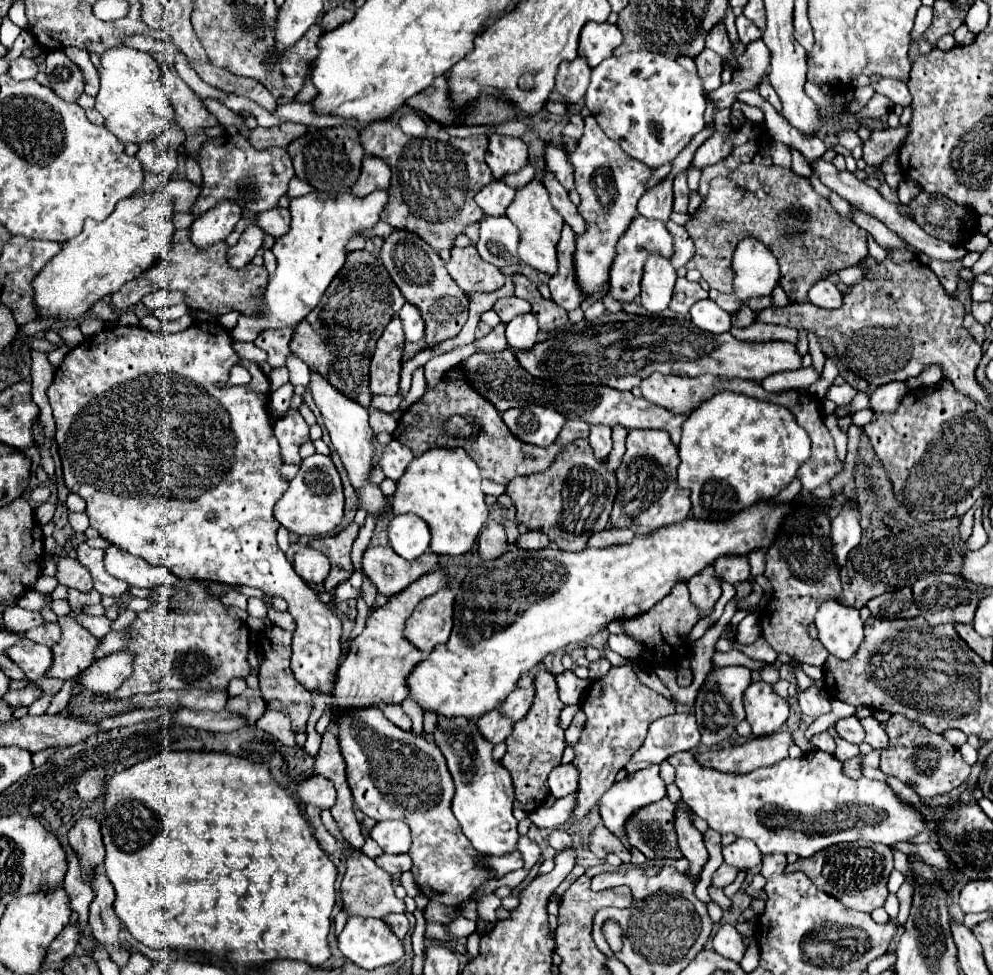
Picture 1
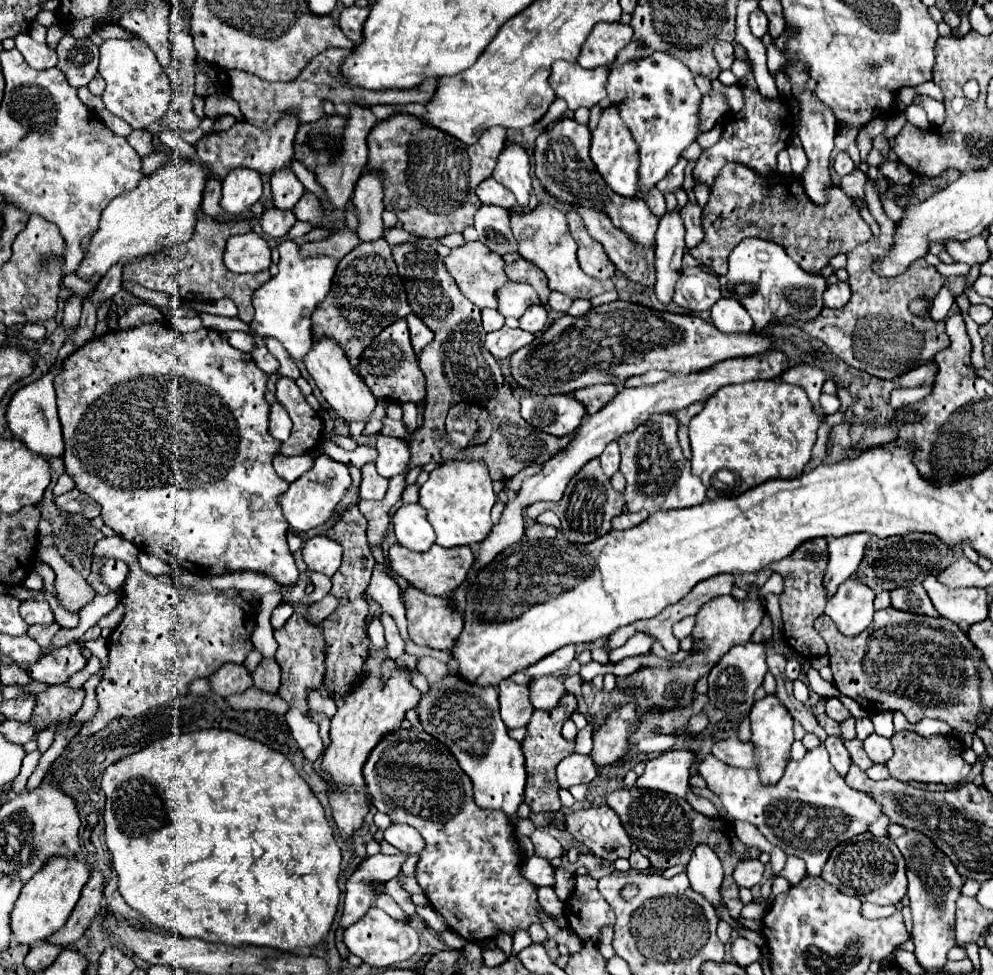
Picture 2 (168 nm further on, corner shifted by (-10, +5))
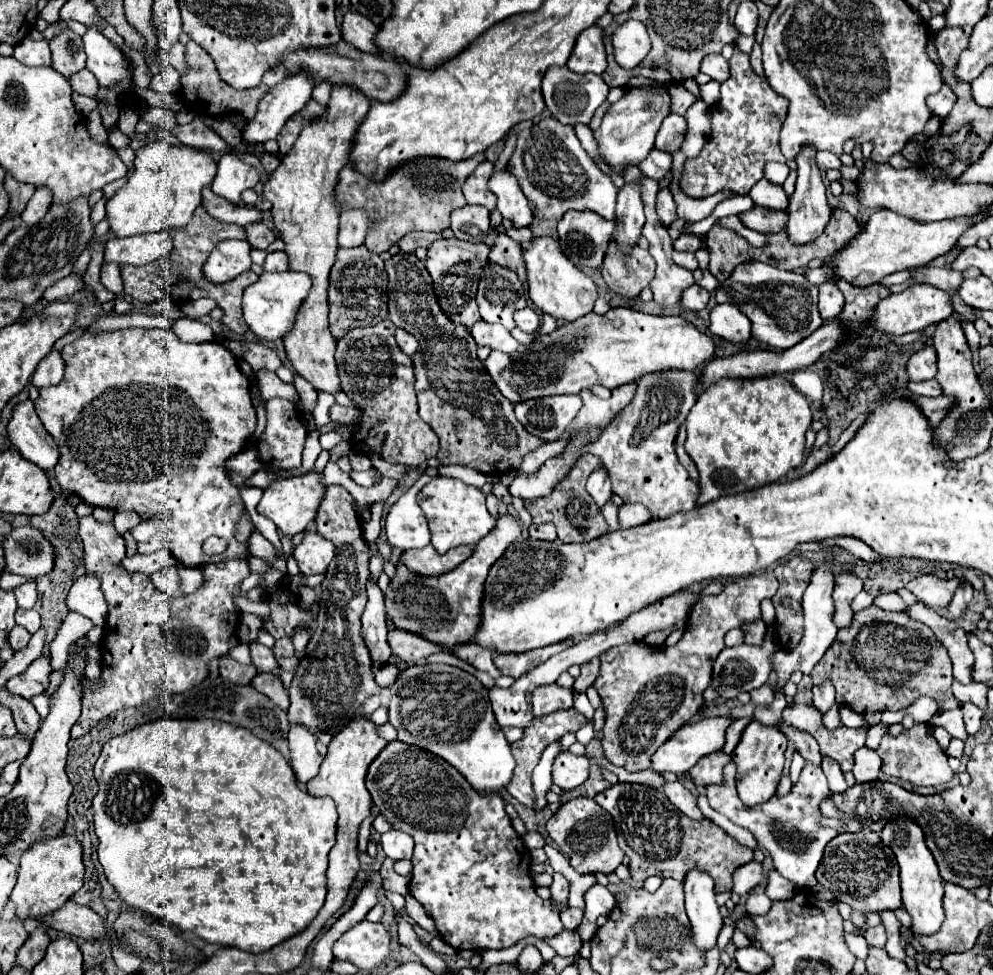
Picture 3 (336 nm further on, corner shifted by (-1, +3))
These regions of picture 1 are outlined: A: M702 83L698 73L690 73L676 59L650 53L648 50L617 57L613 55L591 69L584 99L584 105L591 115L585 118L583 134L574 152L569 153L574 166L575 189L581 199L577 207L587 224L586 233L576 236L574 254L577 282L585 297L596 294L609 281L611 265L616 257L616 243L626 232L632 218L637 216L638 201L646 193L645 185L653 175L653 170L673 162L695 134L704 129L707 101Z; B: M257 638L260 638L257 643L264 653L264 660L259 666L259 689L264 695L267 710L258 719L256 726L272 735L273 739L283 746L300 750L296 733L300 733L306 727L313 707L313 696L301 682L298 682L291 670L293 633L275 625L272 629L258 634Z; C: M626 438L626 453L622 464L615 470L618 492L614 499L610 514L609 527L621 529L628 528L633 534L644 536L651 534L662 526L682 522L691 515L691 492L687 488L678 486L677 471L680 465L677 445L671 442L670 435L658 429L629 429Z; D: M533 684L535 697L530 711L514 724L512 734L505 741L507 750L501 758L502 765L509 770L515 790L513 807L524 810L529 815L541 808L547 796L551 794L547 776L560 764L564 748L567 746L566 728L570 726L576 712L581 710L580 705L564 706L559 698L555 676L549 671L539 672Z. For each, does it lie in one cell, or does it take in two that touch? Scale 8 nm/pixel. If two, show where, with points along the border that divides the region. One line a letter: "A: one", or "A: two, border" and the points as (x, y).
A: two, border (591, 114), (609, 137), (631, 157), (647, 165), (652, 170)
B: two, border (267, 709), (275, 709), (284, 713), (289, 718), (290, 725), (295, 733)
C: one
D: two, border (565, 706), (559, 712), (557, 722), (564, 731)

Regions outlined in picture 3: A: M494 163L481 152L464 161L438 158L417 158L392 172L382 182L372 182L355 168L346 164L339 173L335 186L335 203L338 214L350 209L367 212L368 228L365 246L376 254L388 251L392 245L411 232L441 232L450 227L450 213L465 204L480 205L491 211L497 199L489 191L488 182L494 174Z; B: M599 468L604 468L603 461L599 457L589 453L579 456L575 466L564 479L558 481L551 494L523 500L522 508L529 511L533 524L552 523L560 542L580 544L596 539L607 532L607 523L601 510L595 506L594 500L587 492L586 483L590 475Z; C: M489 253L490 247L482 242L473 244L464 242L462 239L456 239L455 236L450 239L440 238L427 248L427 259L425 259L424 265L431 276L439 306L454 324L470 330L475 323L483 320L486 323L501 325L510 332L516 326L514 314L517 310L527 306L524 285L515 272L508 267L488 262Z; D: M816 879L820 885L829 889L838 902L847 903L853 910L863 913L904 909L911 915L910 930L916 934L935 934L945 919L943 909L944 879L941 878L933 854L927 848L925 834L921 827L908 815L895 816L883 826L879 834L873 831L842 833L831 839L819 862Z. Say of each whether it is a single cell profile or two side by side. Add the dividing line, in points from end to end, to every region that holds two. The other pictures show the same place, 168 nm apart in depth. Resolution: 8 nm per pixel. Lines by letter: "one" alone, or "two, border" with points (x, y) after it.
A: two, border (485, 160), (464, 180), (461, 191), (466, 203)
B: one
C: two, border (488, 262), (485, 265), (484, 273), (478, 281), (475, 293), (475, 302), (481, 319)
D: two, border (878, 834), (896, 858), (903, 905)

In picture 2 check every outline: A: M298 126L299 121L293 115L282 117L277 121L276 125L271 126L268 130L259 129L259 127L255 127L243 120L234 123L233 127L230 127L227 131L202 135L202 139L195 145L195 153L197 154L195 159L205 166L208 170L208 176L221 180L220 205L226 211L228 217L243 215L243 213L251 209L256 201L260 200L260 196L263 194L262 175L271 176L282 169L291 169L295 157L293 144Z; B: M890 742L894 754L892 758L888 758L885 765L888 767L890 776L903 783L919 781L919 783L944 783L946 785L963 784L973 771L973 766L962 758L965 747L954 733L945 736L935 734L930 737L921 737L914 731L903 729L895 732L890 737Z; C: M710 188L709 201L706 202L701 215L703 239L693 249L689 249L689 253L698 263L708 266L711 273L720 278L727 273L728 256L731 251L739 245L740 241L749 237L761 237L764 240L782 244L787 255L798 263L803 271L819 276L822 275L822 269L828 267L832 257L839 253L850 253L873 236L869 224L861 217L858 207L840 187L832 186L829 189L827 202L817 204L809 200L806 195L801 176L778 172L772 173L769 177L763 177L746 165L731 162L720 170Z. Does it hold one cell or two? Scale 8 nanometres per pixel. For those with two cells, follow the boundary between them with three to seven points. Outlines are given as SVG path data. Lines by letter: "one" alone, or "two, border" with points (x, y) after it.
A: two, border (260, 176), (251, 168), (236, 167), (221, 180)
B: one
C: one

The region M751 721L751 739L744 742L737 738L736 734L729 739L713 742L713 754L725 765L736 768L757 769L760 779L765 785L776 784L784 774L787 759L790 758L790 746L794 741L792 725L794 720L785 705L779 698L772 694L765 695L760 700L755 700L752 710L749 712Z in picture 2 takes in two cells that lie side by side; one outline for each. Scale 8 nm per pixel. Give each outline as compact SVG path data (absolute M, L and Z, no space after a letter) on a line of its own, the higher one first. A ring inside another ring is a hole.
M772 694L765 695L760 700L755 700L752 710L749 712L751 721L750 742L755 745L755 761L760 779L765 785L776 784L784 774L787 759L790 758L790 746L794 741L792 725L794 720L785 705L781 704L779 698Z
M736 734L729 739L713 742L713 754L725 765L736 768L757 769L755 745L752 742L740 741Z

